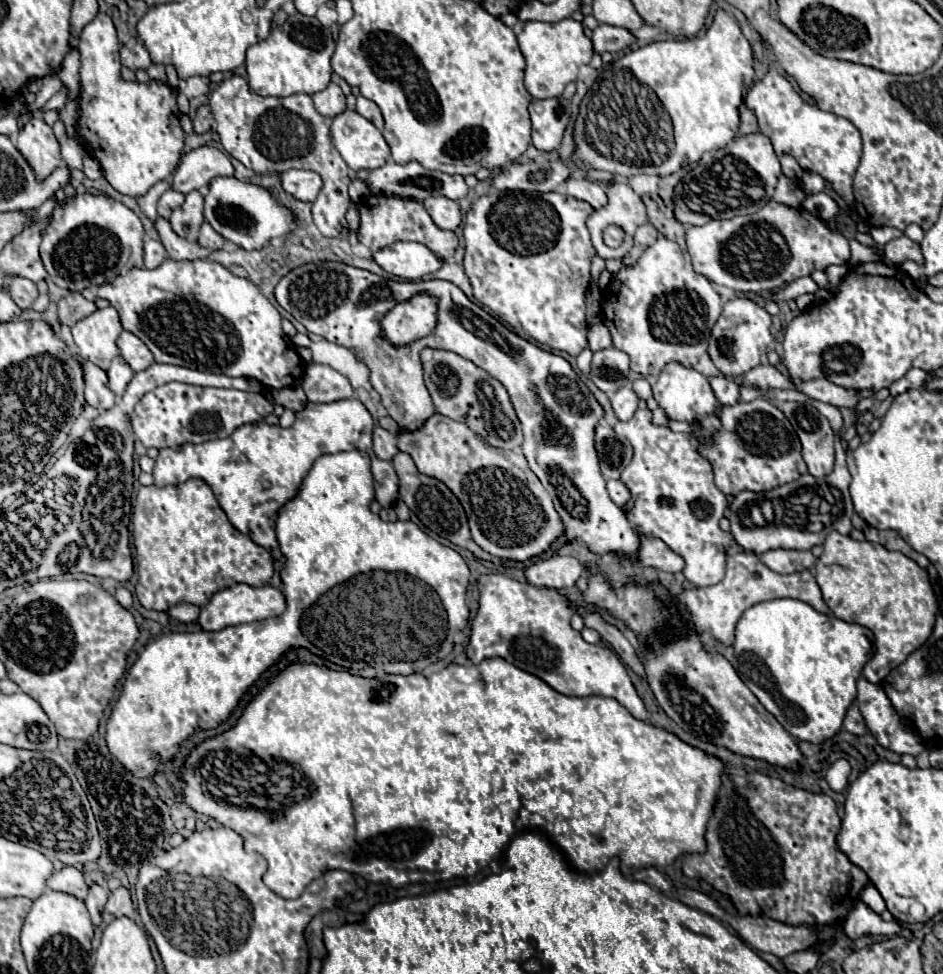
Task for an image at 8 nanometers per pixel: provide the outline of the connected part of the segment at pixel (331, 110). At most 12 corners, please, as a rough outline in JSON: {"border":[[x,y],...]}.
{"border":[[333,82],[315,92],[315,110],[333,118],[345,110],[345,96]]}

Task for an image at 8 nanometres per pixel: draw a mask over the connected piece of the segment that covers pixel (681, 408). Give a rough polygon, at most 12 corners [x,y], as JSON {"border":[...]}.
{"border":[[669,362],[653,396],[671,420],[701,422],[721,410],[707,376]]}

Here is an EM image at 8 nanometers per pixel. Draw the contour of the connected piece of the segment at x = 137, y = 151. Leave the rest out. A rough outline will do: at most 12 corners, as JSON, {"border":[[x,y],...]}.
{"border":[[111,18],[79,36],[77,134],[121,194],[177,168],[175,90],[125,82]]}

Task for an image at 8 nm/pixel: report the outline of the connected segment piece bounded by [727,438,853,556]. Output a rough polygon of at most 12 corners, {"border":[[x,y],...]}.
{"border":[[835,468],[739,492],[727,516],[743,550],[811,550],[853,530],[851,474]]}

